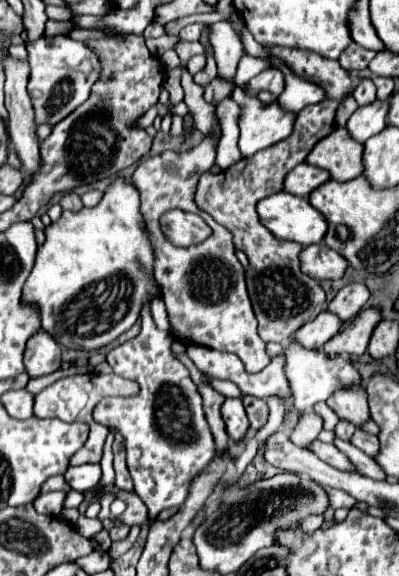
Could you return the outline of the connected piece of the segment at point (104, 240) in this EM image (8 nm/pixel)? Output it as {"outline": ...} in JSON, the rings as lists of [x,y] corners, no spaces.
{"outline":[[[117,178],[95,208],[83,208],[79,214],[63,212],[57,222],[45,228],[45,236],[45,242],[37,248],[35,266],[23,286],[23,304],[39,306],[41,328],[61,346],[73,350],[99,350],[107,346],[135,324],[143,302],[149,300],[155,290],[151,282],[153,250],[143,230],[139,192],[131,182]]]}

